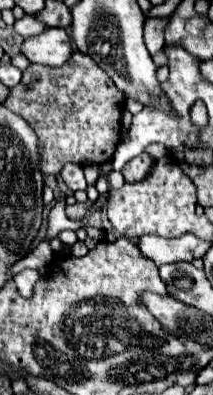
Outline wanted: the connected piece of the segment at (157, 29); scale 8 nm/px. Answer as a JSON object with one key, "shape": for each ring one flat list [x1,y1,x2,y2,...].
{"shape":[[169,17,150,18,144,25,144,42,150,55,162,51,164,47,164,27,167,26]]}

